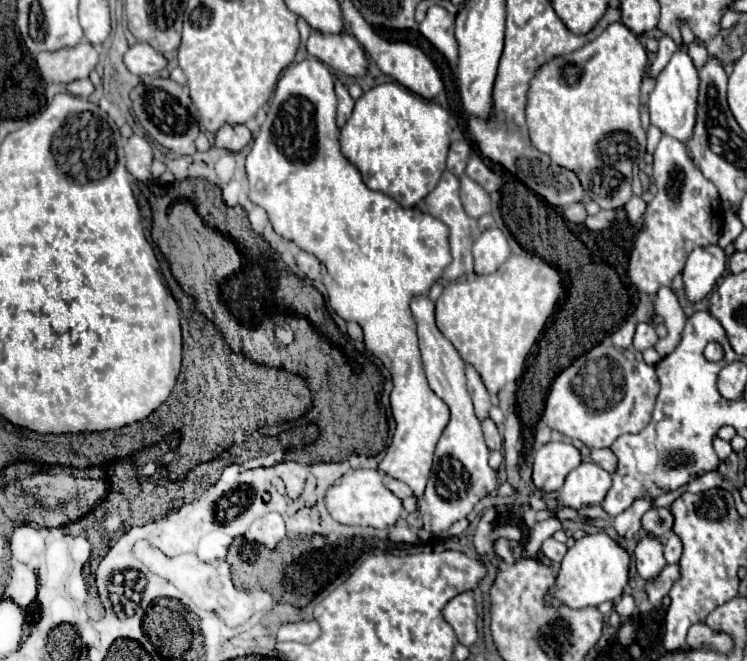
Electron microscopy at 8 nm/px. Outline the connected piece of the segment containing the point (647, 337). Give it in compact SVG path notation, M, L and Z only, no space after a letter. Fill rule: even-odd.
M638 324L636 326L636 334L634 334L634 350L644 352L646 348L652 348L656 344L658 336L654 332L654 328L650 324Z

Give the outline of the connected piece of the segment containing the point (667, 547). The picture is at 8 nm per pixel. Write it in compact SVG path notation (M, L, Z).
M672 532L664 544L664 558L672 564L672 562L678 562L682 556L682 544L680 544L680 538Z

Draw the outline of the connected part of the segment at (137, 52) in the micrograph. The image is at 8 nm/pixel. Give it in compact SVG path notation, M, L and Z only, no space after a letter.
M138 42L126 52L124 64L136 76L152 76L162 72L168 66L168 60L154 46L146 42Z

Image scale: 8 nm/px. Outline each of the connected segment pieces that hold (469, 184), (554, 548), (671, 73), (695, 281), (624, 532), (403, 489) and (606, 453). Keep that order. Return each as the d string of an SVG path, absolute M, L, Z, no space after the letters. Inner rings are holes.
M466 174L460 176L460 200L464 204L464 210L472 218L480 218L488 214L492 208L488 192L484 192L484 188L480 188L480 184L476 184Z
M548 538L548 540L544 540L544 542L542 542L542 552L544 552L544 556L546 556L546 558L550 558L550 560L560 562L560 560L564 558L566 550L568 550L568 548L566 548L566 544L556 542L554 538Z
M676 50L666 68L656 76L656 86L650 94L650 122L664 134L686 142L692 136L696 122L696 98L698 98L698 74L692 58L684 50Z
M718 244L704 246L702 250L696 248L688 256L682 276L684 276L684 290L690 302L698 302L700 298L712 292L718 278L726 270L726 262L728 256Z
M640 496L634 500L634 504L624 510L622 514L618 514L614 518L614 528L620 536L624 538L632 538L640 534L640 520L644 516L644 512L648 512L650 508L654 508L654 498L652 496Z
M384 474L384 486L394 494L394 496L398 496L398 498L408 498L408 496L412 496L412 490L404 484L404 482L400 482L400 480L396 480L396 478L390 478L390 476L386 476Z
M592 450L592 460L602 466L606 472L614 474L616 468L618 468L618 460L616 460L616 454L612 450Z

